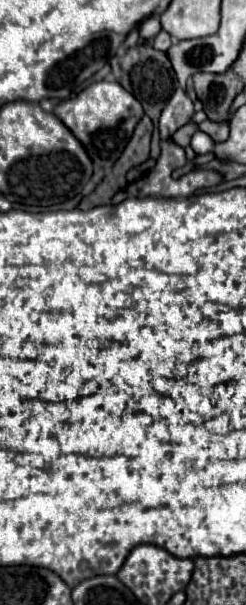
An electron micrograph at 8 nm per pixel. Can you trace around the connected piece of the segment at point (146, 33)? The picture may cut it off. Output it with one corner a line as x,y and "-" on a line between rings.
151,16
151,18
143,20
141,26
139,26
139,32
141,32
141,36
143,36
145,40
153,38
159,30
161,30
161,24
159,24
159,18
157,18
157,16

